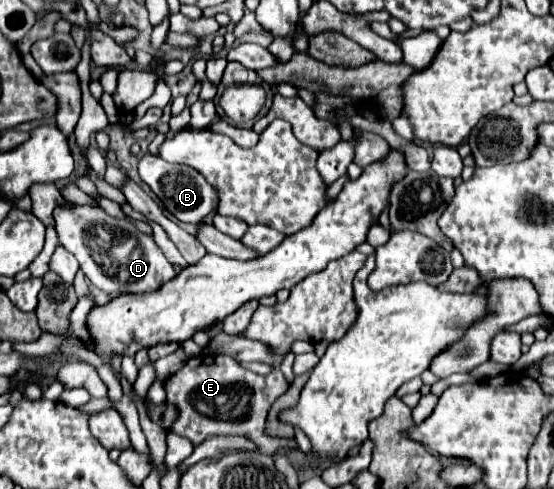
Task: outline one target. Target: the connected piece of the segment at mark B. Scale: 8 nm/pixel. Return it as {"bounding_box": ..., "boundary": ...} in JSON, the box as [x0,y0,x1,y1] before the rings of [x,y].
{"bounding_box":[139,154,217,224],"boundary":[[[145,154],[139,160],[139,176],[141,180],[161,198],[163,206],[181,222],[187,224],[201,224],[205,216],[217,210],[217,190],[203,180],[203,176],[185,164],[169,164],[159,156]]]}

